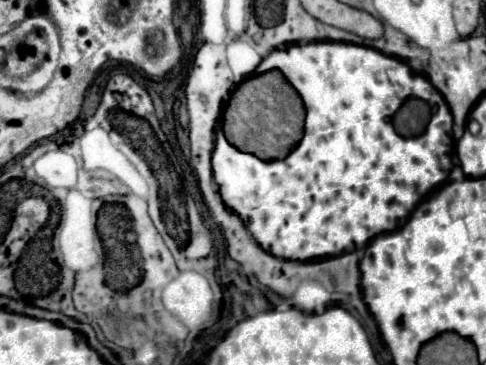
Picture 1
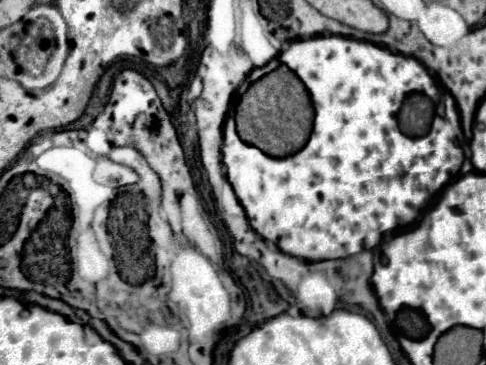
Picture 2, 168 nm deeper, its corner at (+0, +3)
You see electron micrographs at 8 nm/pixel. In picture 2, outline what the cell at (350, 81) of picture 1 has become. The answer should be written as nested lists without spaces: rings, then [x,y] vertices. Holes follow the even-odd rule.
[[[320,35],[292,41],[278,57],[262,69],[252,71],[248,81],[256,81],[282,64],[288,65],[306,85],[316,111],[308,143],[290,159],[272,159],[260,149],[240,141],[234,129],[234,117],[230,115],[224,123],[224,145],[221,149],[228,181],[248,215],[252,229],[266,241],[274,243],[280,251],[306,261],[324,261],[350,257],[362,249],[374,249],[386,235],[408,229],[440,195],[440,191],[456,179],[464,161],[465,144],[456,103],[414,57],[392,53],[390,49],[368,41]],[[414,91],[424,93],[434,101],[444,95],[445,108],[442,117],[434,118],[430,133],[416,139],[400,133],[396,123],[396,113],[400,109],[400,101],[404,101],[404,93]]]

